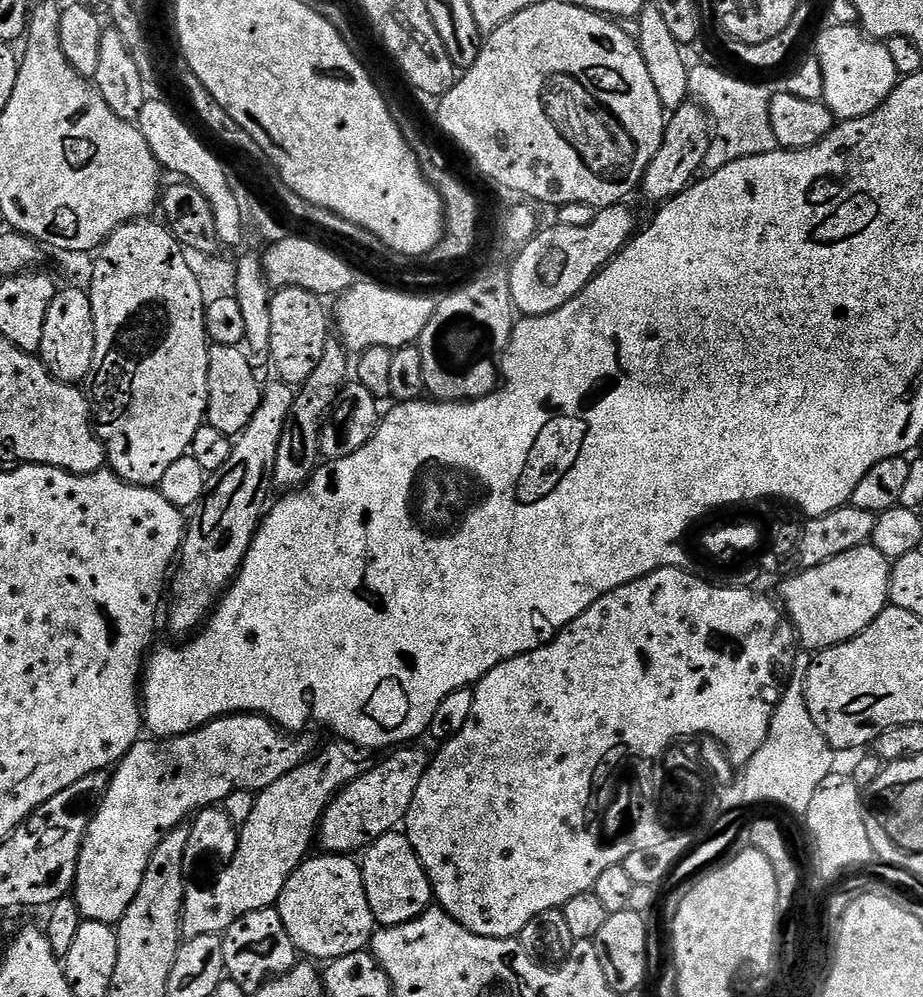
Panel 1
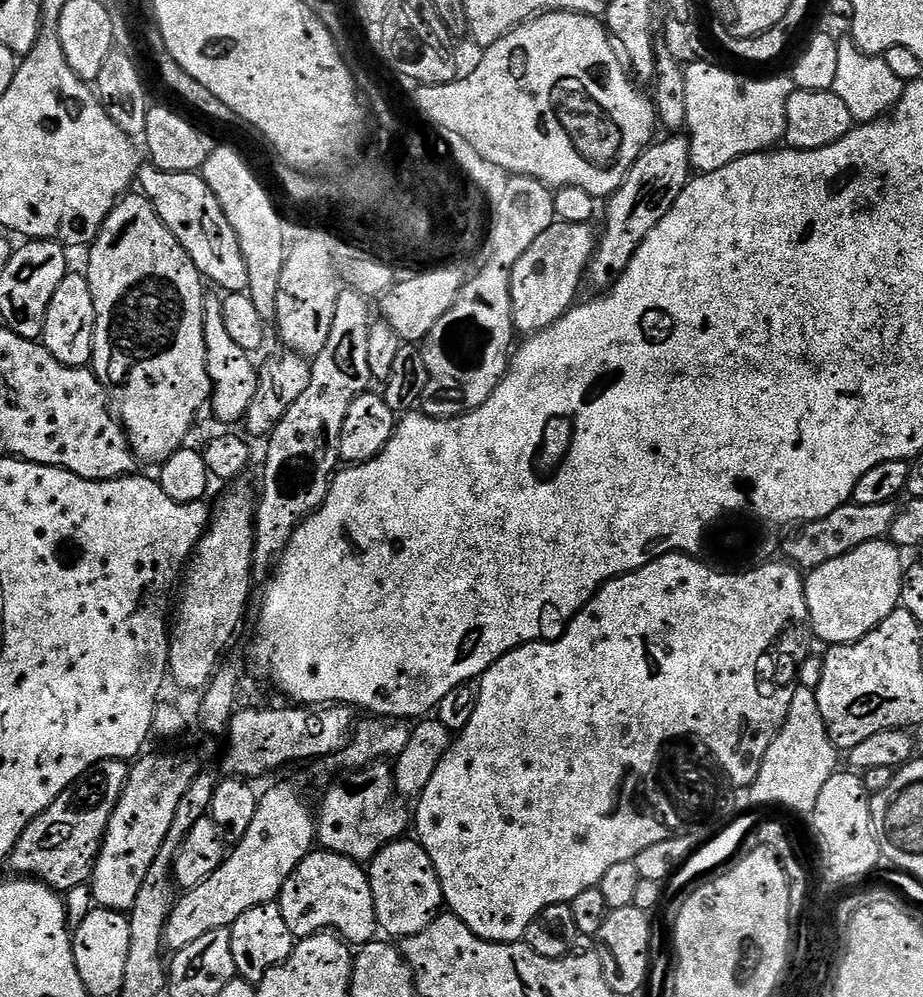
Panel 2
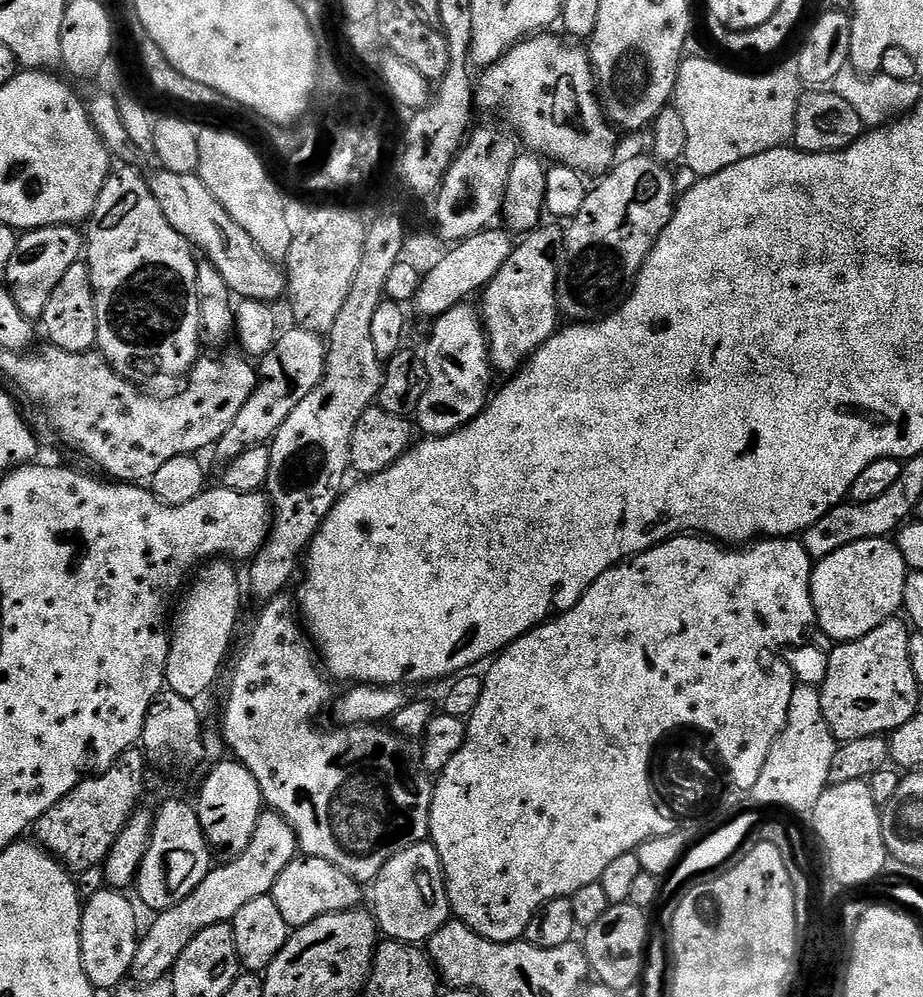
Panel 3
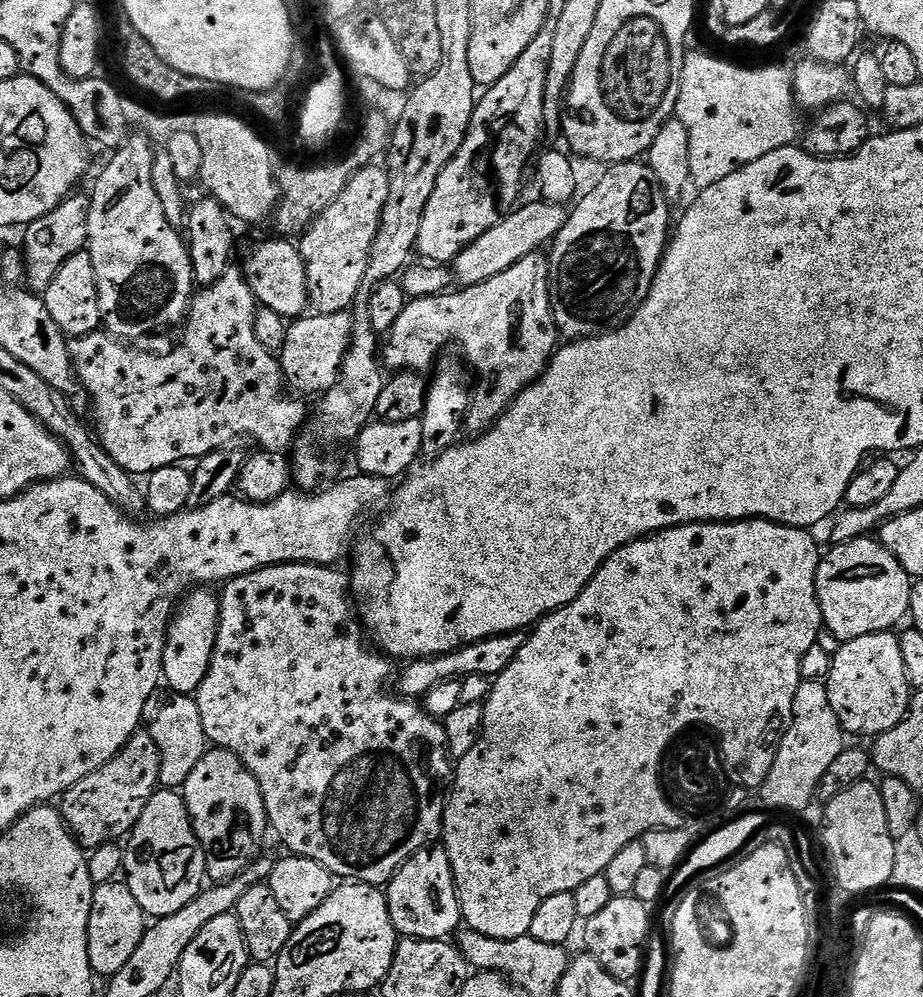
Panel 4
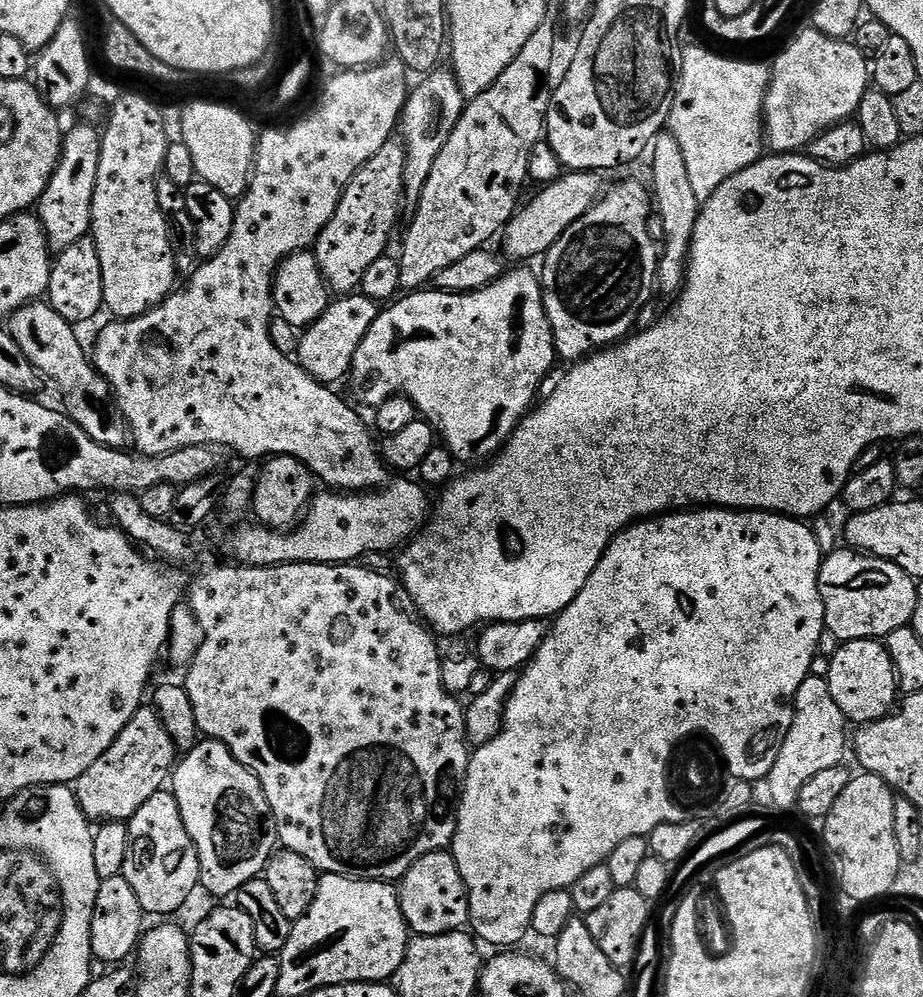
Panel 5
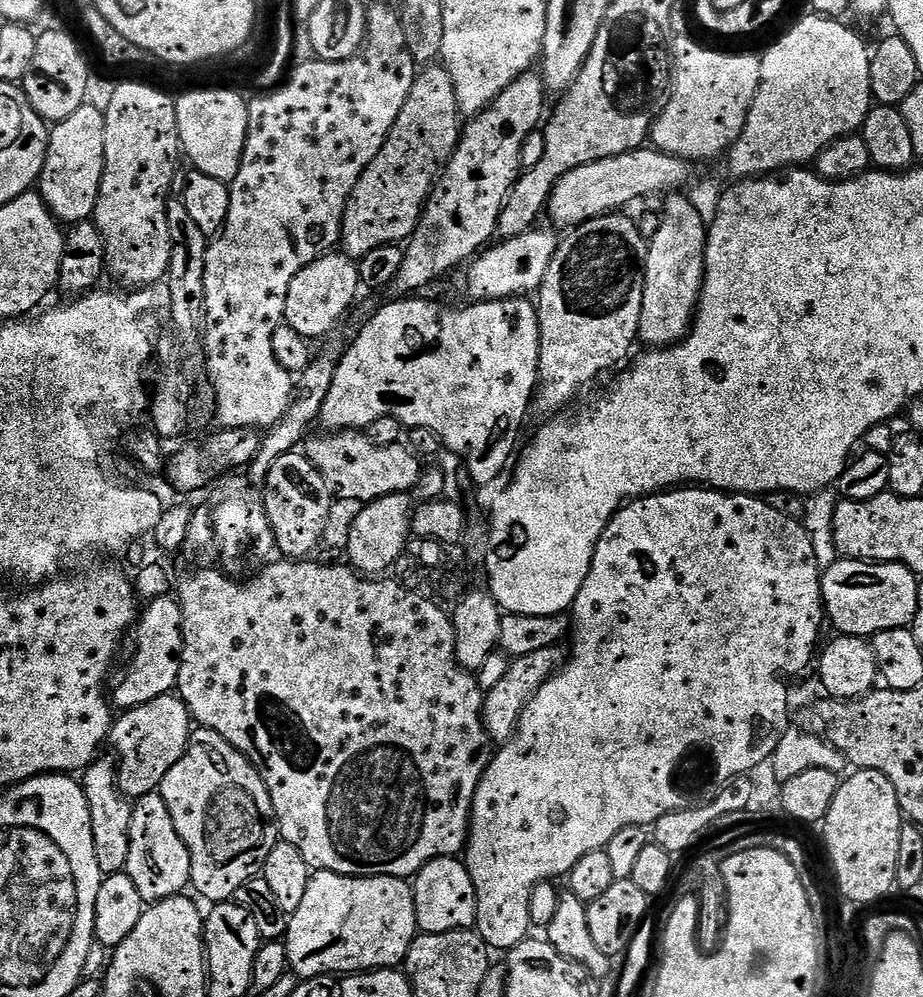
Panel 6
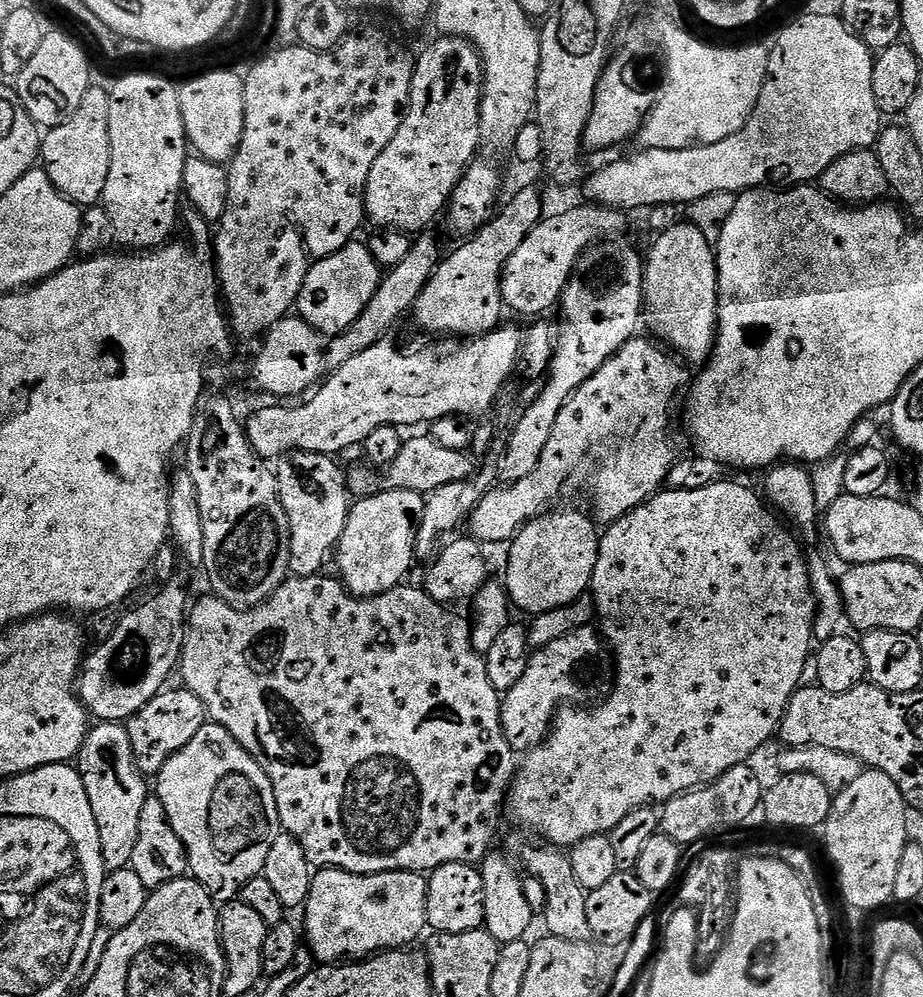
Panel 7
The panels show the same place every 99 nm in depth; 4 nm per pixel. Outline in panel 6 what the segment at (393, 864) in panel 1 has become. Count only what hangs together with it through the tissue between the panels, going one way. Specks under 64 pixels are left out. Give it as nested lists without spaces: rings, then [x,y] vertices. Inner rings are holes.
[[[439,856],[416,873],[412,884],[416,906],[416,927],[421,933],[446,934],[475,929],[478,914],[478,898],[474,894],[474,882],[463,859],[455,856]]]

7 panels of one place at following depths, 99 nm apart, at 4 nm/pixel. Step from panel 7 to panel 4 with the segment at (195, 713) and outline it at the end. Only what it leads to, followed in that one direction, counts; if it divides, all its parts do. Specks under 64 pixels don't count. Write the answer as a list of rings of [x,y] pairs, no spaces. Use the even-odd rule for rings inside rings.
[[[138,730],[110,763],[86,774],[82,782],[59,797],[60,816],[85,850],[120,842],[142,818],[142,810],[158,791],[159,783],[159,750],[147,731]]]

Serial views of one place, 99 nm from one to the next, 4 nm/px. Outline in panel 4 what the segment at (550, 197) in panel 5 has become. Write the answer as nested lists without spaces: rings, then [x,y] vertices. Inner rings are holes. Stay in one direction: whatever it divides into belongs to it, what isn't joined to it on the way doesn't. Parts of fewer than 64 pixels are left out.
[[[535,202],[517,207],[515,210],[501,215],[500,220],[490,230],[486,230],[476,241],[470,242],[457,254],[450,264],[457,285],[467,286],[481,284],[494,274],[502,274],[502,270],[510,270],[514,262],[526,258],[531,252],[540,252],[544,247],[551,245],[562,226],[568,221],[568,212],[561,205]]]

